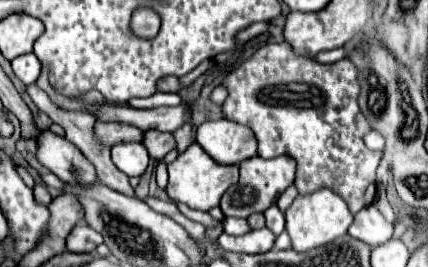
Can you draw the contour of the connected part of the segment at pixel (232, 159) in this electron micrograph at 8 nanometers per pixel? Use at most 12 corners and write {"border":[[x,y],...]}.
{"border":[[226,118],[200,124],[196,140],[220,164],[258,152],[252,130]]}

